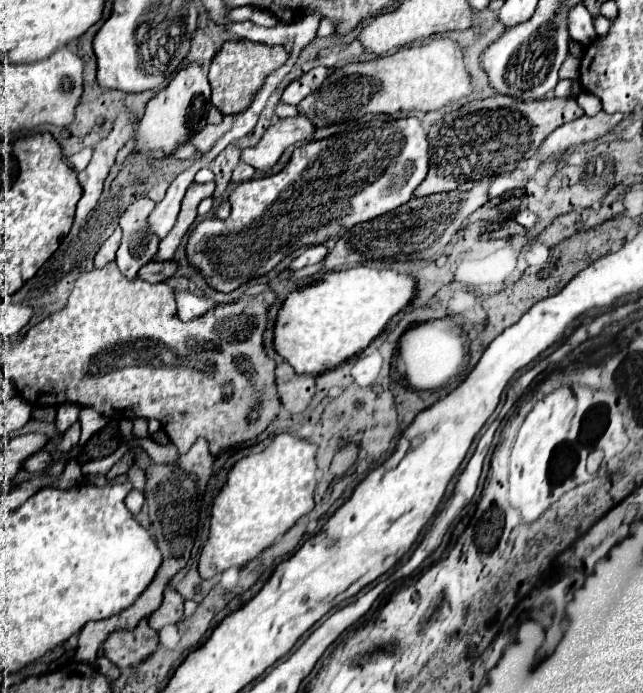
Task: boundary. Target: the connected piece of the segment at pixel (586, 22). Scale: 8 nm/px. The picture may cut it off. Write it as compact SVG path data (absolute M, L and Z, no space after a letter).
M578 3L576 7L570 9L570 13L568 13L568 35L582 45L590 45L592 39L596 39L592 15L584 7L584 3Z

